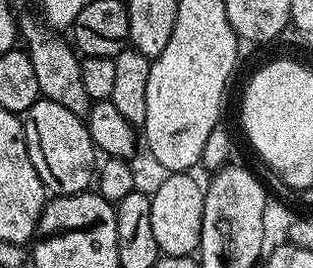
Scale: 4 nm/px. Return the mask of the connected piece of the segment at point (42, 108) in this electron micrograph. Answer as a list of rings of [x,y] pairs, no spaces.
[[[40,99],[24,115],[28,155],[47,190],[54,195],[85,193],[96,177],[96,150],[85,120],[60,107],[60,103]]]

